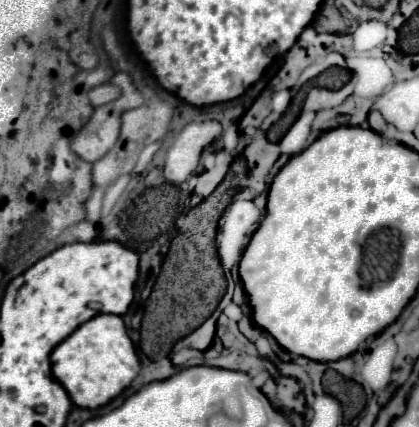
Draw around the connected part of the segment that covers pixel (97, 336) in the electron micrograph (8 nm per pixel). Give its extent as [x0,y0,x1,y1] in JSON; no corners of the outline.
[50,315,140,409]

